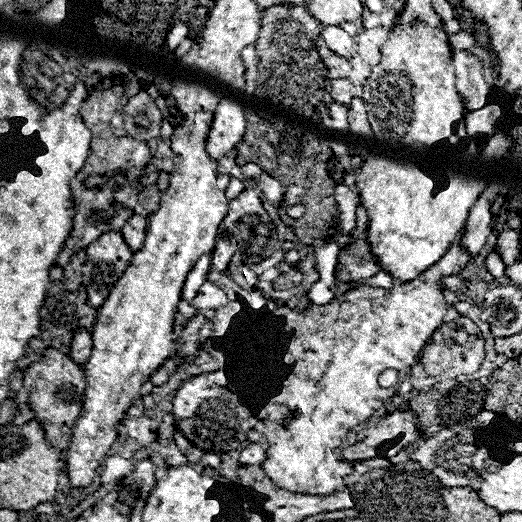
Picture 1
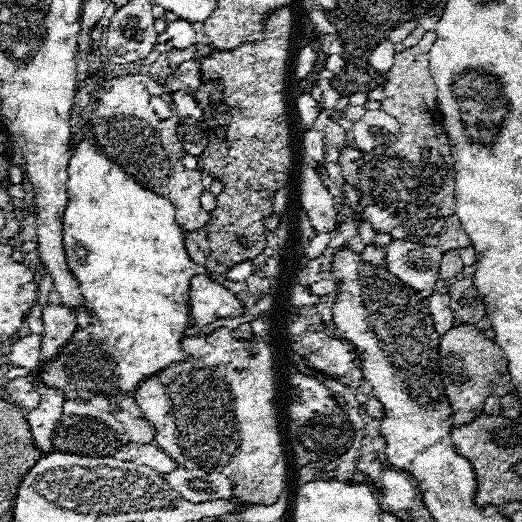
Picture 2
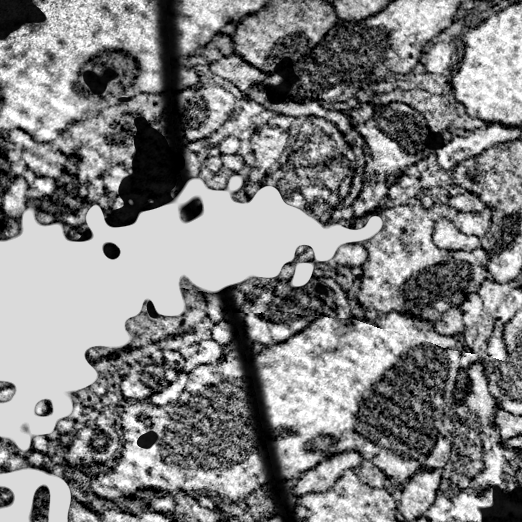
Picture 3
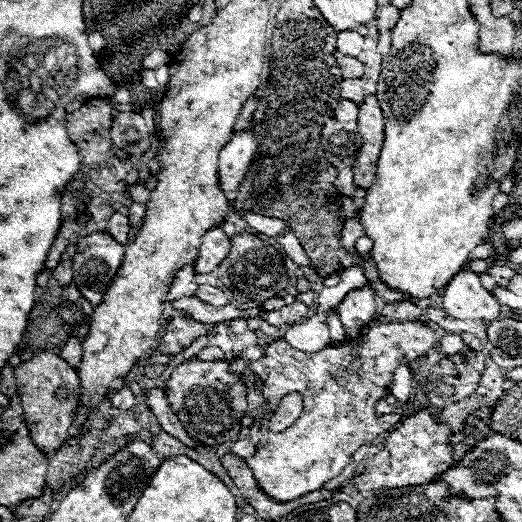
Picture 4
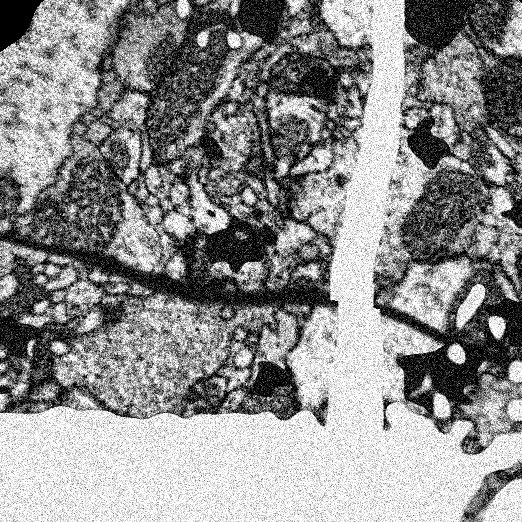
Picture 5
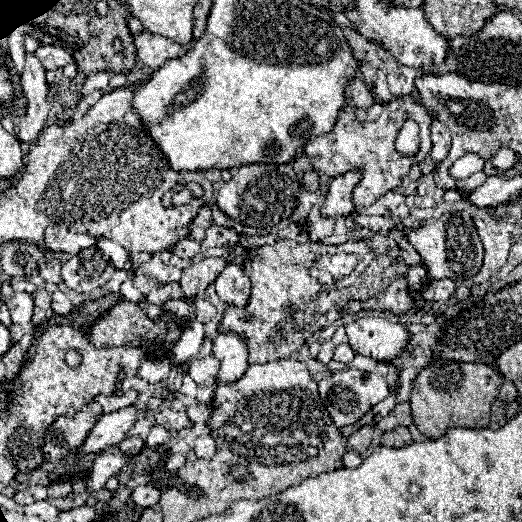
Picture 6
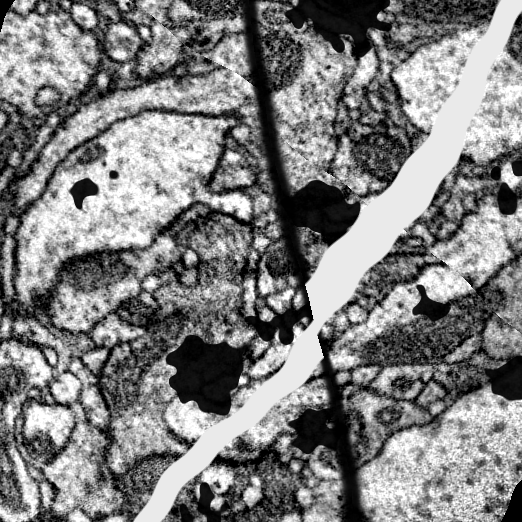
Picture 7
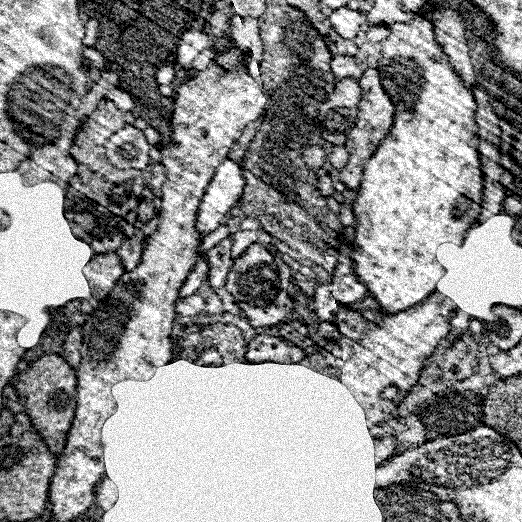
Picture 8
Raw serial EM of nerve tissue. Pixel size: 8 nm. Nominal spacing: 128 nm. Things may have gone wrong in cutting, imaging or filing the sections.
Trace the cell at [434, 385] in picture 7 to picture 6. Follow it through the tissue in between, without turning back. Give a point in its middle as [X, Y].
[357, 441]

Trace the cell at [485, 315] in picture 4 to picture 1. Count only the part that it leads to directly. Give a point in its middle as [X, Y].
[478, 228]

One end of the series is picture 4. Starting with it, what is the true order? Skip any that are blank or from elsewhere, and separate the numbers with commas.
4, 1, 8, 7, 2, 5, 3, 6

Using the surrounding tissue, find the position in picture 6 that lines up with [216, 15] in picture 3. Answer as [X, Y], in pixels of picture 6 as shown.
[429, 454]

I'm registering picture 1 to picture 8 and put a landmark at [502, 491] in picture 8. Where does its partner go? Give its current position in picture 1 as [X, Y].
[502, 483]

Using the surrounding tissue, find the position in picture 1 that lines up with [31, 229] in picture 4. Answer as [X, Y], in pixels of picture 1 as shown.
[42, 227]

